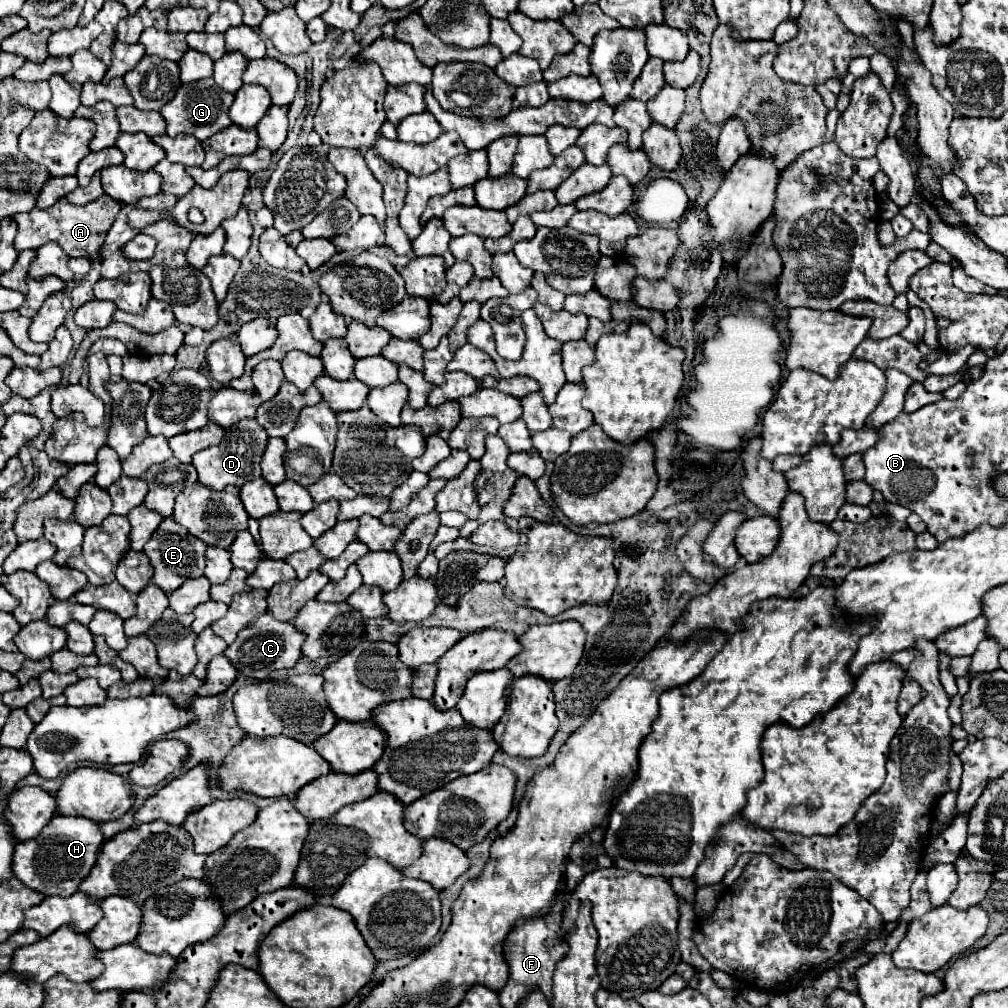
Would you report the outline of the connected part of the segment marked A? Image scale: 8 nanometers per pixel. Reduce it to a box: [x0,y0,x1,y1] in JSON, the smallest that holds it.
[13,195,121,261]

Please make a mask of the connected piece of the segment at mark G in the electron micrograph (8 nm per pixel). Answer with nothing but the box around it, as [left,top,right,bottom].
[161,77,233,141]

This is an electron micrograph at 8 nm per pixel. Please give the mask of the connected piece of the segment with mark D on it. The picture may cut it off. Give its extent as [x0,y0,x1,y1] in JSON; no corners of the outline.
[193,419,269,489]

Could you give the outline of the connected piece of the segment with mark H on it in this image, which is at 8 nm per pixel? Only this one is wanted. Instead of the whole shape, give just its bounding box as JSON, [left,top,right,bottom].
[13,815,103,897]

